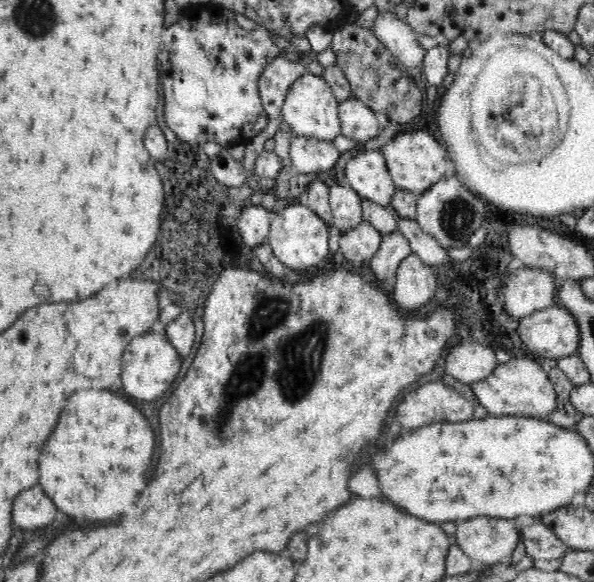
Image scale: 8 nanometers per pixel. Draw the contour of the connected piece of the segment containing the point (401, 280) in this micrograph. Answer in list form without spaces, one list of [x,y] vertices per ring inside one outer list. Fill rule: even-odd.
[[[414,251],[404,262],[400,262],[395,277],[396,282],[390,296],[400,312],[415,314],[416,310],[424,308],[436,296],[436,272]]]

